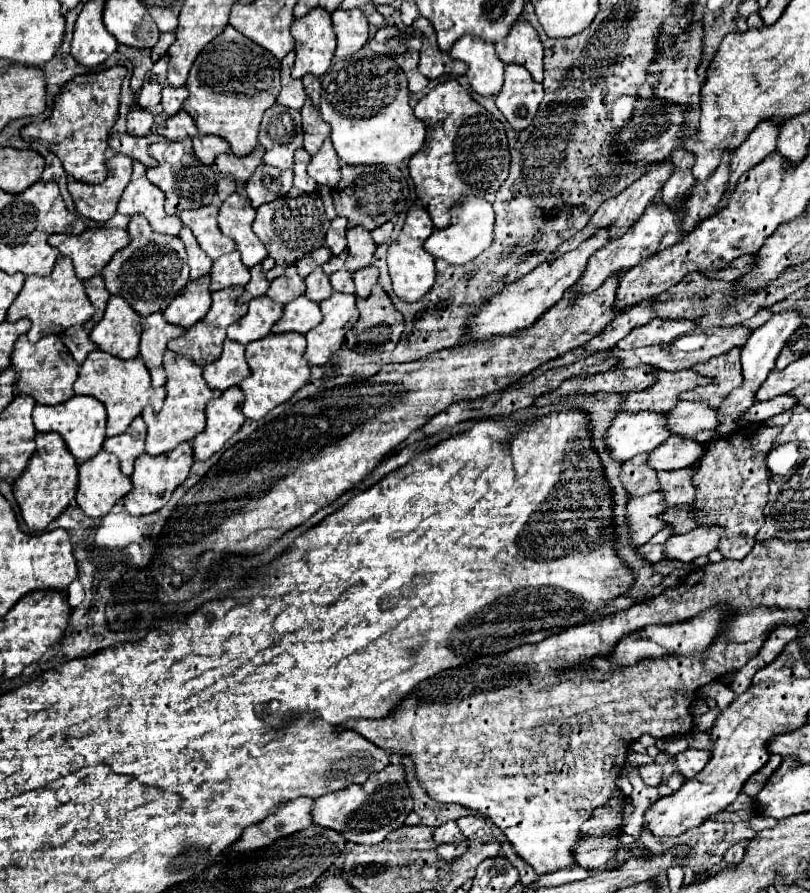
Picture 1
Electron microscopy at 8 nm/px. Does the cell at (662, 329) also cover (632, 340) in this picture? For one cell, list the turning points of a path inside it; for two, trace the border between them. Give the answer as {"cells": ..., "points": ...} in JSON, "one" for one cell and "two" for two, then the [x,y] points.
{"cells":"one","points":[[646,332]]}

